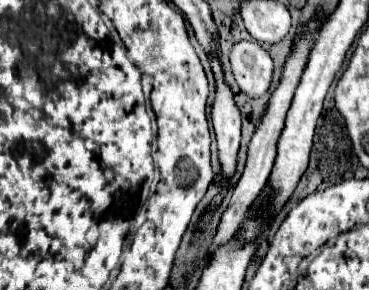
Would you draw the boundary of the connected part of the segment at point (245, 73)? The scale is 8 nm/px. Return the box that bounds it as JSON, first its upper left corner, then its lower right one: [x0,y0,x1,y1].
[229,40,273,98]

